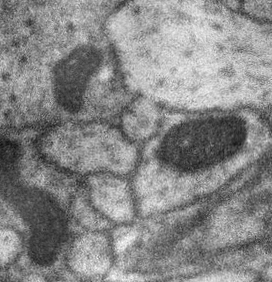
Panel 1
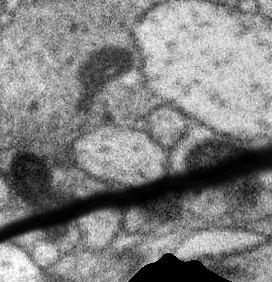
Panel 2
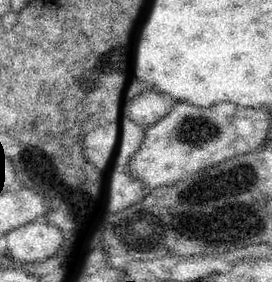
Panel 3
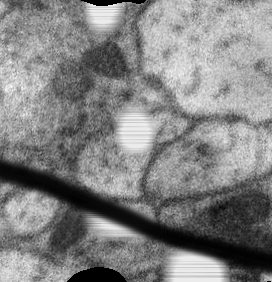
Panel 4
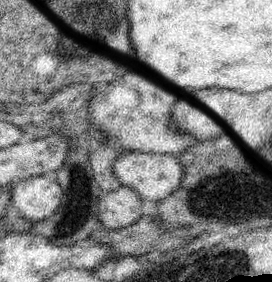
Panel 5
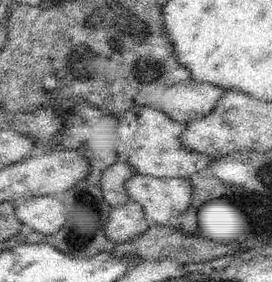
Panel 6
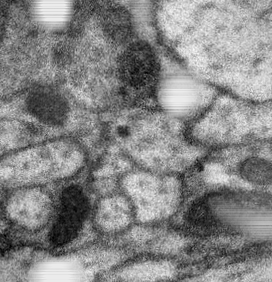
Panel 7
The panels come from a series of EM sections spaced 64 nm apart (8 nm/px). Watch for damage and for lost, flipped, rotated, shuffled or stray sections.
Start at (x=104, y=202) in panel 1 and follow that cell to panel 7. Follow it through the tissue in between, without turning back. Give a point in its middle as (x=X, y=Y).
(x=155, y=199)

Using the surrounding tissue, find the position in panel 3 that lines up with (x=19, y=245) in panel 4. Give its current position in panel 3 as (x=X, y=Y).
(x=31, y=260)

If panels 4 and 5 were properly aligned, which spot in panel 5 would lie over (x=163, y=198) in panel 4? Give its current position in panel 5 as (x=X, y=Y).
(x=178, y=153)

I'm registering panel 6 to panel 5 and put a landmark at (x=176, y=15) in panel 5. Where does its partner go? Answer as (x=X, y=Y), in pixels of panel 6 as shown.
(x=206, y=14)

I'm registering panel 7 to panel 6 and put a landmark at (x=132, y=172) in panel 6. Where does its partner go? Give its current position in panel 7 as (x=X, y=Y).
(x=118, y=167)

